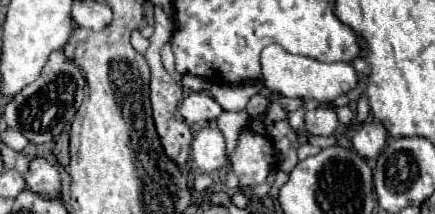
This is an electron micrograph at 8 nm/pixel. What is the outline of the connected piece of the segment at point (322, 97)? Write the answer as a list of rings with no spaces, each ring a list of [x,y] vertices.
[[[267,45],[261,51],[261,83],[271,93],[299,97],[303,101],[335,101],[357,85],[357,71],[351,63],[321,63],[311,57],[287,53],[281,45]]]

